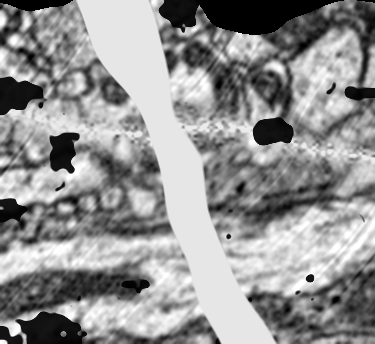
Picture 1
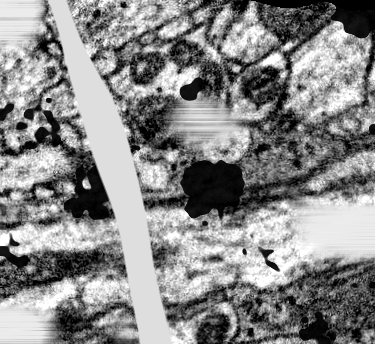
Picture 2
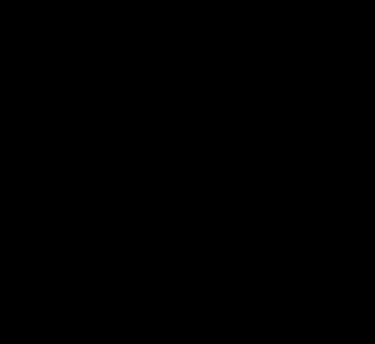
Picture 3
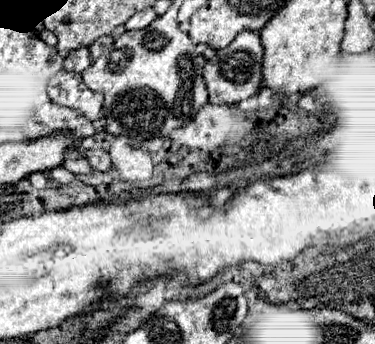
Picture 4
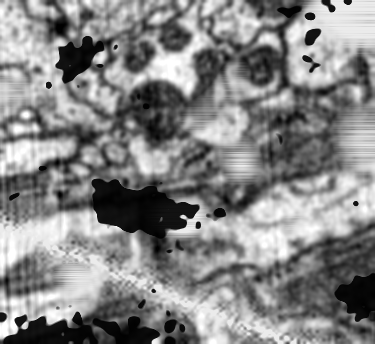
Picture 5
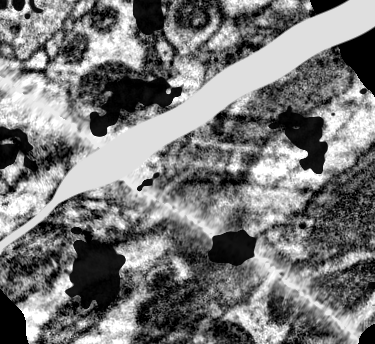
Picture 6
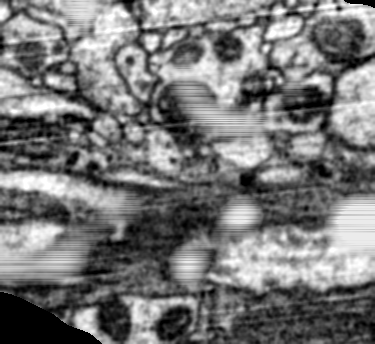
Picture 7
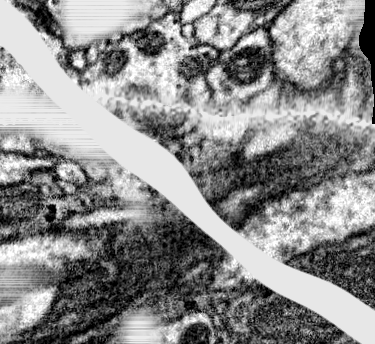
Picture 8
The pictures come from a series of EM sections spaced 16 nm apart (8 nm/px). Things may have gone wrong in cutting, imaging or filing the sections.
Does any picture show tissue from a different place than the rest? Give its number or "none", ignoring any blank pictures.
none

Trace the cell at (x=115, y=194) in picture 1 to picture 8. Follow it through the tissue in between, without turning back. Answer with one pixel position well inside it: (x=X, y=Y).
(x=96, y=172)

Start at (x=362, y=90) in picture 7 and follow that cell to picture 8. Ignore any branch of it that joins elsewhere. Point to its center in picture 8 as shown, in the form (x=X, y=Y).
(x=315, y=29)

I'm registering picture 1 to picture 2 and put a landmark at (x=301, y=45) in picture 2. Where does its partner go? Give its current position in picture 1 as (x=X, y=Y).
(x=297, y=54)

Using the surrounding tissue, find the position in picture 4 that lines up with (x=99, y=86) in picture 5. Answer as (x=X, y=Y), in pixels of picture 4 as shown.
(x=79, y=92)

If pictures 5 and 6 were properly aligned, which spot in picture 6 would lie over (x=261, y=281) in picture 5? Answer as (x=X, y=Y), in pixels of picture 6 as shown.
(x=288, y=239)

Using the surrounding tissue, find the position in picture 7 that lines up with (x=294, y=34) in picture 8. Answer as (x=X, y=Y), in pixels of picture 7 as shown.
(x=357, y=91)

